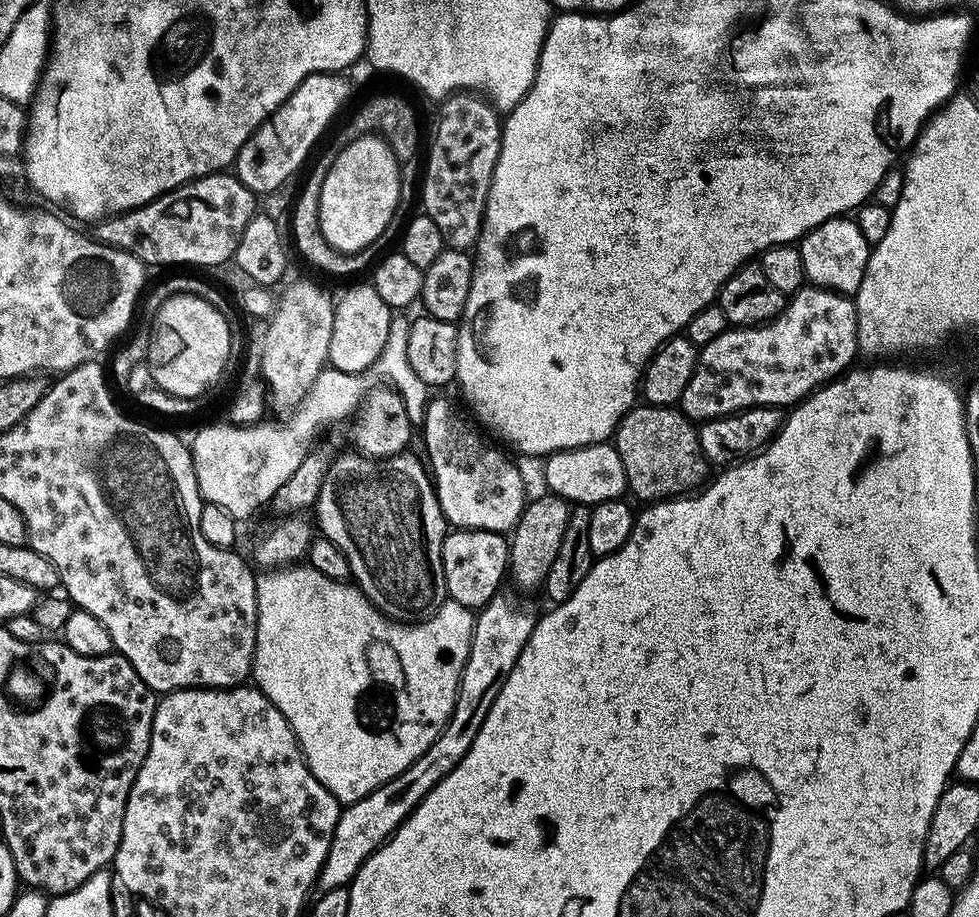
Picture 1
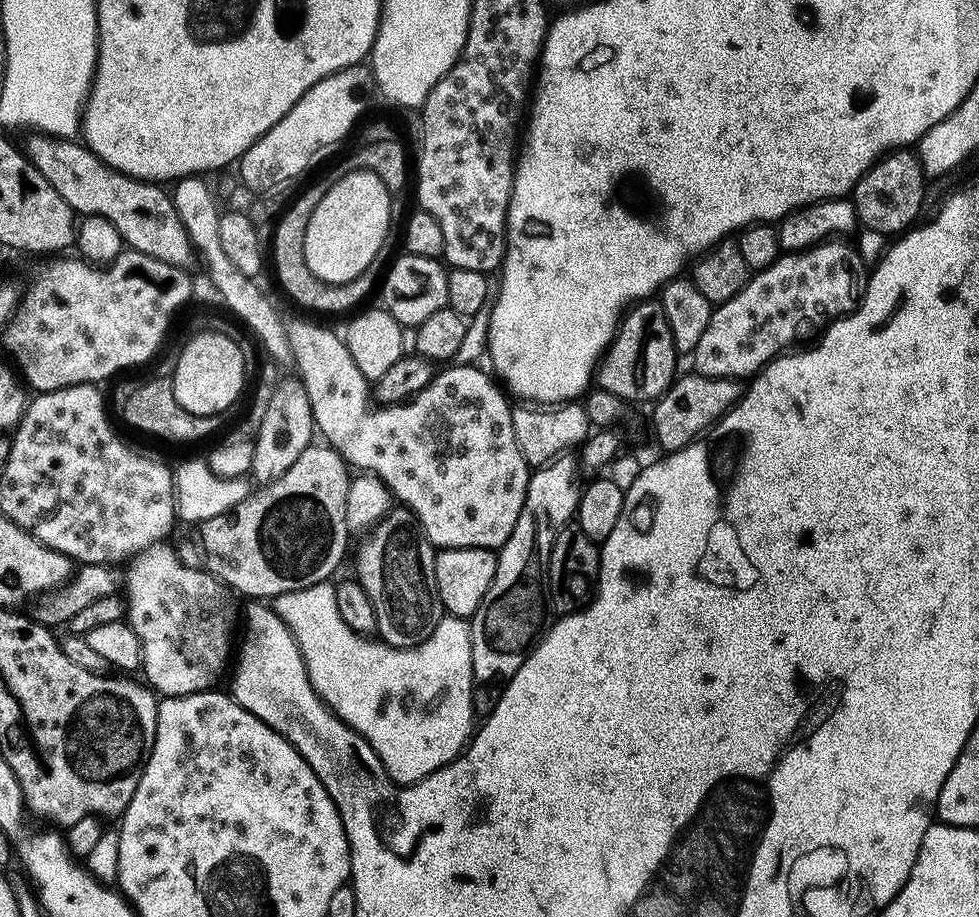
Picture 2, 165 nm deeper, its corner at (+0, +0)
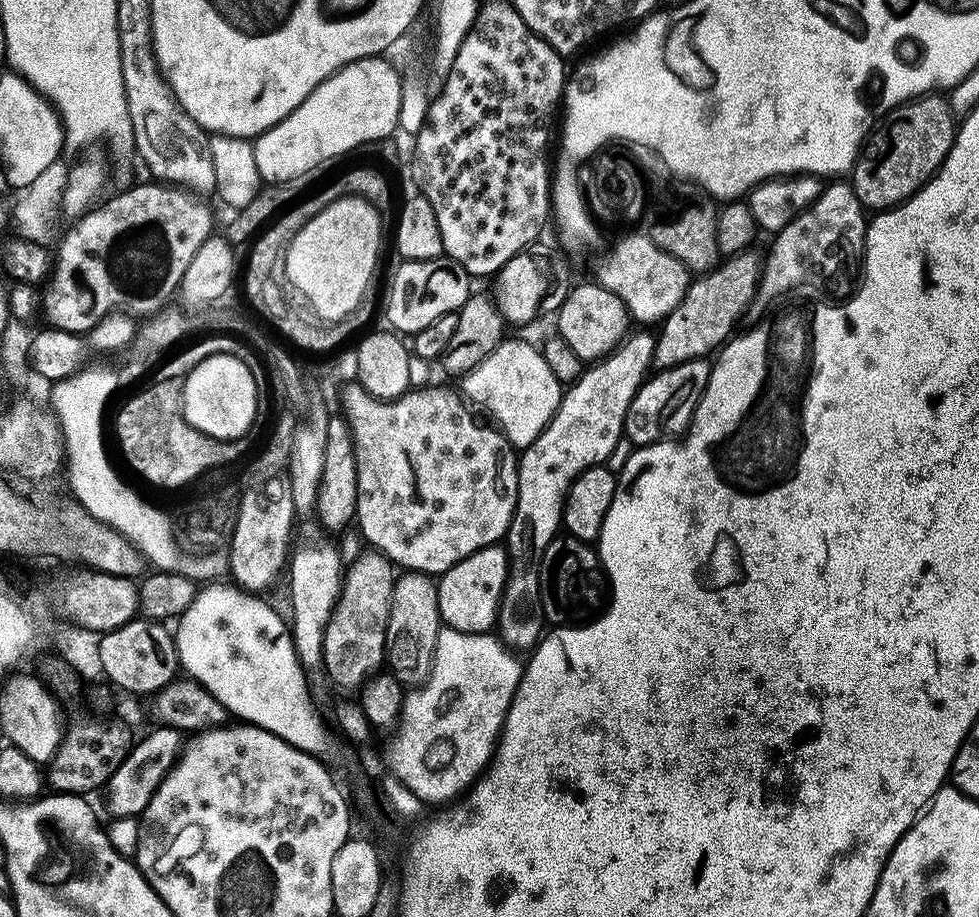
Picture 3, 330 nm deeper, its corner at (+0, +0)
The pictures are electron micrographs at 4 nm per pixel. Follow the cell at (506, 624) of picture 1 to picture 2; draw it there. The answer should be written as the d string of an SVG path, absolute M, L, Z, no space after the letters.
M572 454L559 456L551 464L545 464L532 472L532 481L526 490L526 506L522 506L522 514L518 518L518 526L514 526L514 534L499 549L496 557L496 577L478 609L475 616L471 617L472 629L472 661L476 683L481 689L501 687L502 682L507 682L522 670L528 661L532 649L540 643L545 632L550 627L548 620L548 600L550 604L550 581L548 567L554 550L554 542L563 528L576 520L576 512L580 508L580 493L582 484L576 479L581 479L582 473L577 457Z

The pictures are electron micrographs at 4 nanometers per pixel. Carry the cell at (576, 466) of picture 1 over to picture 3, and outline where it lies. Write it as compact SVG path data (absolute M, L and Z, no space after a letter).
M512 338L505 339L504 343L498 346L498 350L494 350L494 354L490 354L490 358L482 362L482 366L478 366L463 377L462 384L464 384L464 388L462 387L464 399L481 413L489 412L492 415L491 423L503 432L504 437L517 450L529 448L534 446L534 442L538 442L538 438L550 426L554 414L558 414L566 391L565 385L560 385L551 362L534 345L527 344L524 340L512 340Z

